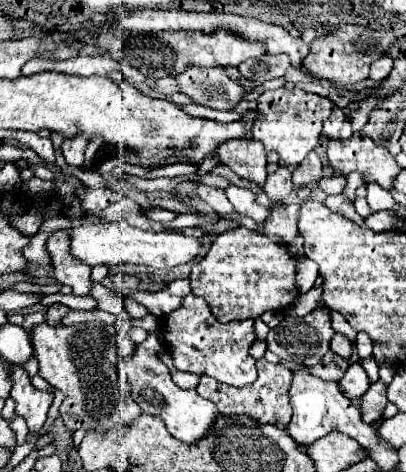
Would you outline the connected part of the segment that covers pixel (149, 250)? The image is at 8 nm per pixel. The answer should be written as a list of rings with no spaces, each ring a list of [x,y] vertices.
[[[84,215],[78,219],[78,225],[66,229],[70,233],[70,251],[74,257],[78,257],[82,263],[94,267],[94,265],[122,265],[122,263],[134,263],[134,265],[148,265],[148,267],[176,267],[194,261],[200,255],[202,241],[198,237],[186,237],[182,233],[170,233],[170,231],[144,231],[138,227],[132,227],[126,221],[106,223],[106,225],[92,225],[88,223],[92,219],[90,215]]]

